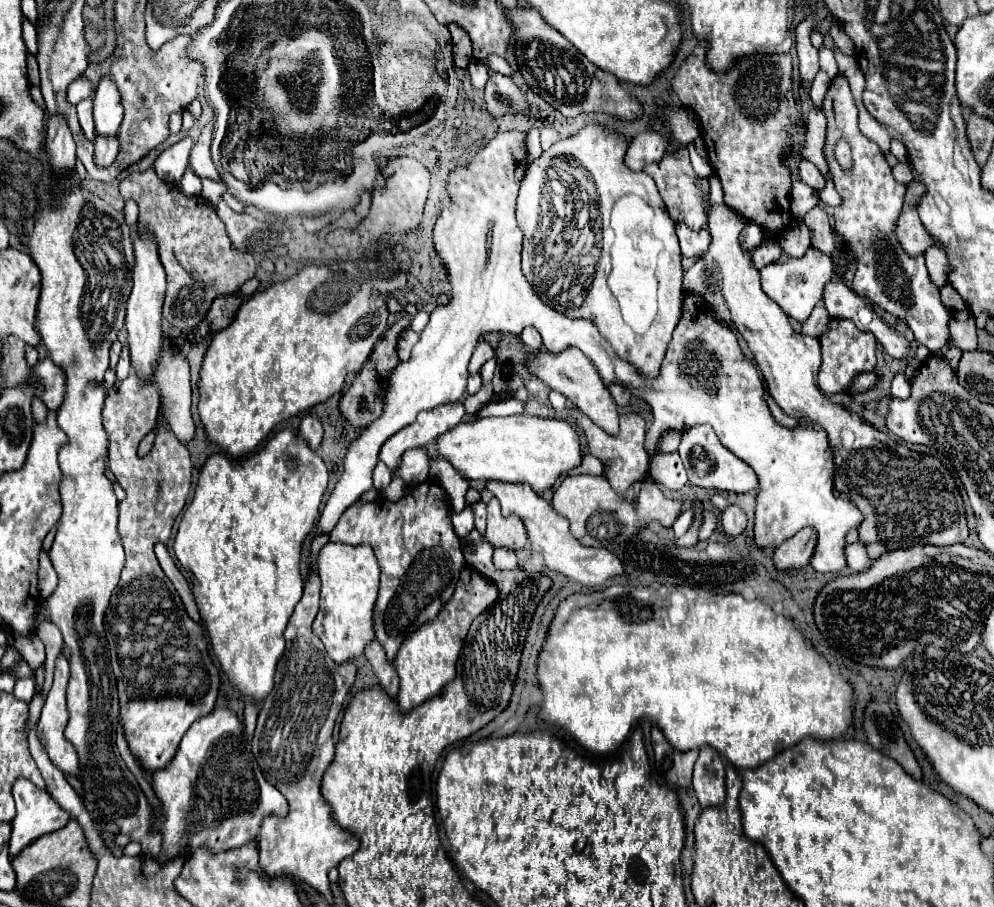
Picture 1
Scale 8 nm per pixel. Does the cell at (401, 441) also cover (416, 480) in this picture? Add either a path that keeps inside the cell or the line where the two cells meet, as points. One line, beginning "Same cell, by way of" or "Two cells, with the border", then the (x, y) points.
Two cells, with the border (392, 472), (395, 471), (397, 463), (400, 461), (400, 458), (404, 455), (404, 452), (407, 452), (408, 450), (417, 447), (430, 447)

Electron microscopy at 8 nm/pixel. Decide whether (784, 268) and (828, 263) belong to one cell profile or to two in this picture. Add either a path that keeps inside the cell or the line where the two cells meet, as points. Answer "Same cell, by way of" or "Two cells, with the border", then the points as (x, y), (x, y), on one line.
Same cell, by way of (806, 269)

